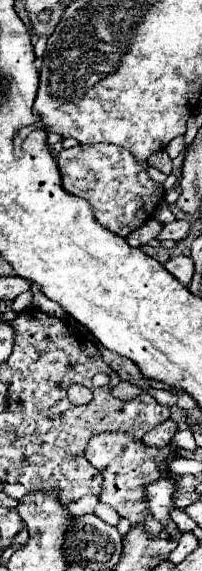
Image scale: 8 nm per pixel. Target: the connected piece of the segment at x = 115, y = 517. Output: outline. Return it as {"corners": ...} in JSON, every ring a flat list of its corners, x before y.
{"corners":[[98,503,96,505,96,509,94,509,94,513,104,521,104,523,108,523,108,525,118,525,118,521,120,521,120,515,116,513,116,509,114,507,108,507,106,503]]}

